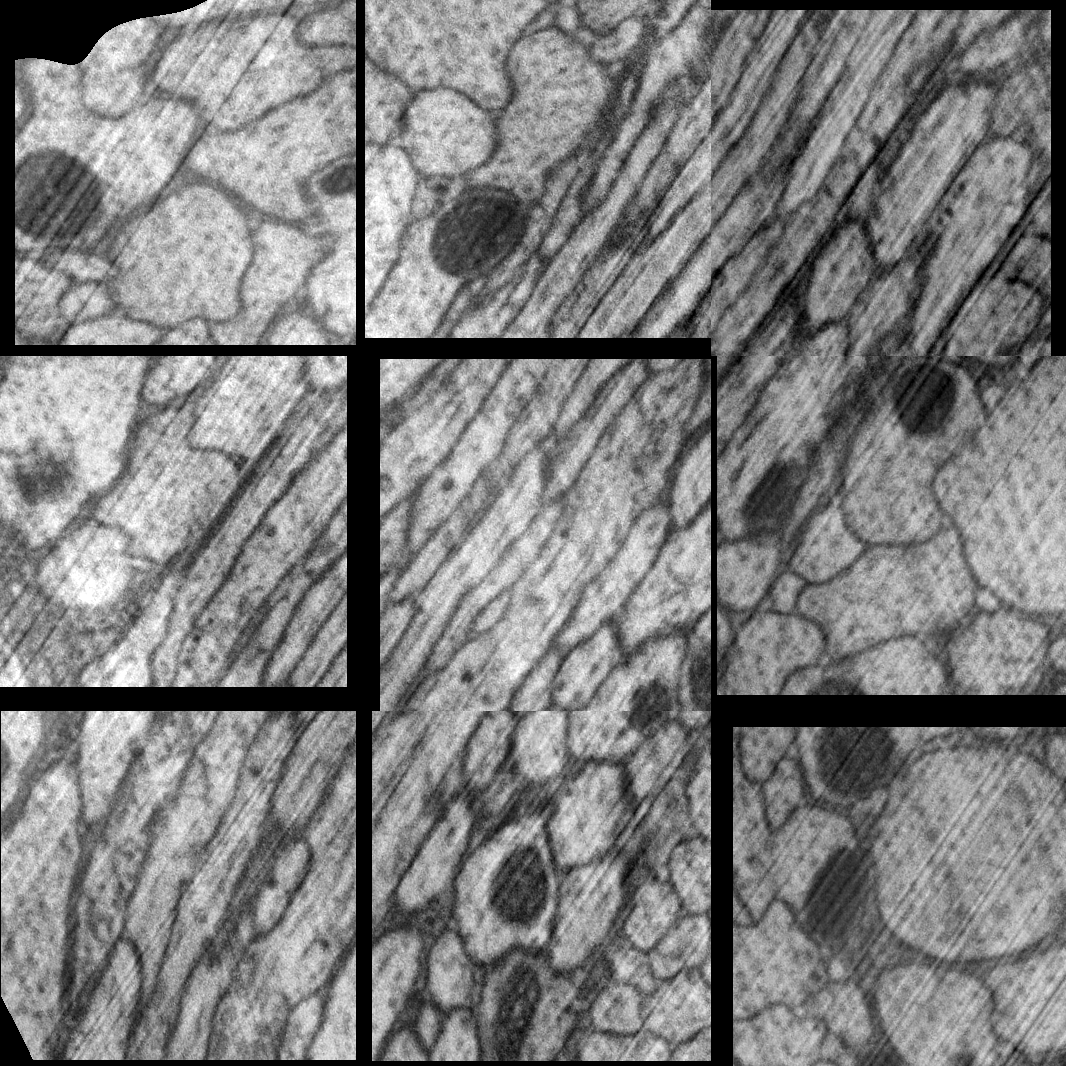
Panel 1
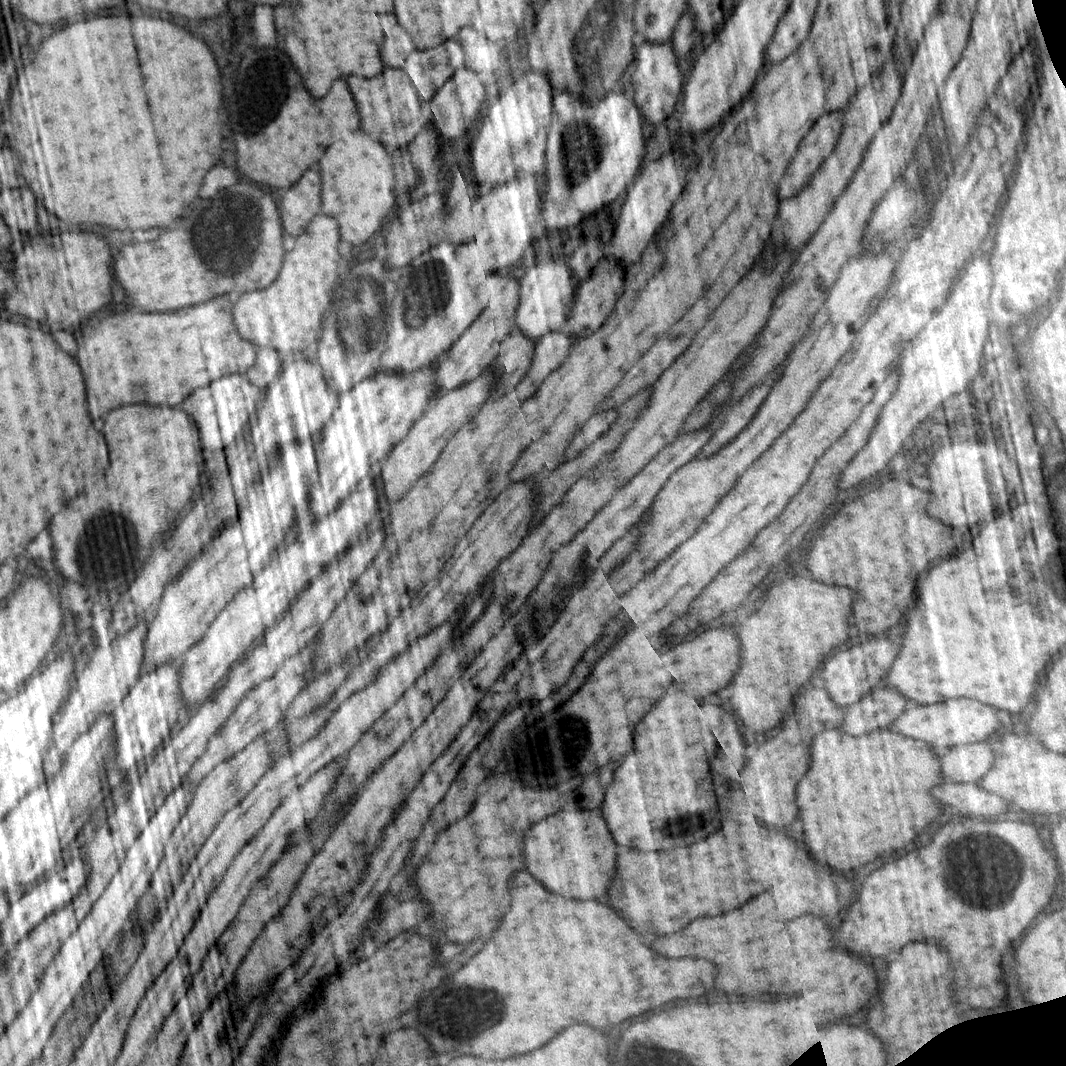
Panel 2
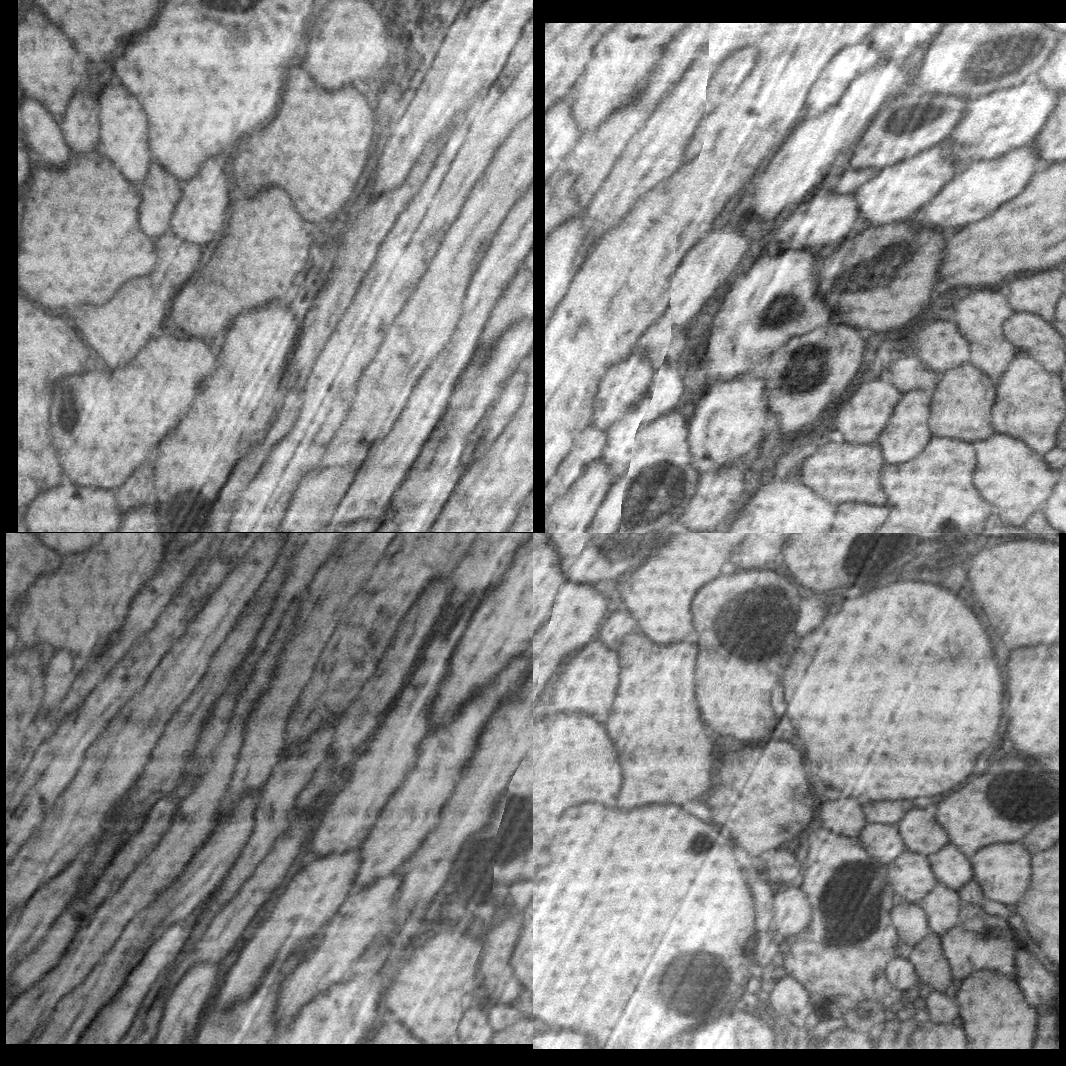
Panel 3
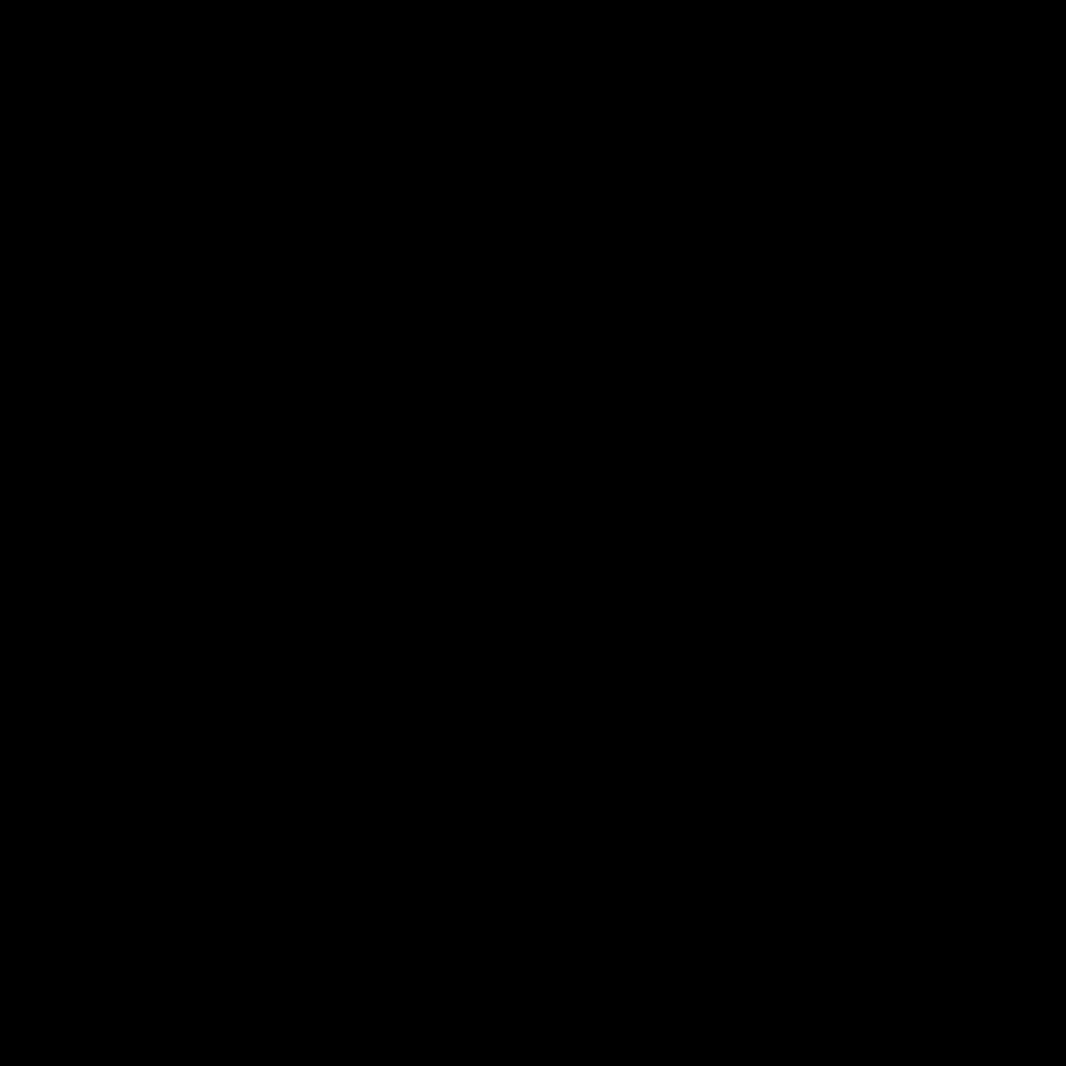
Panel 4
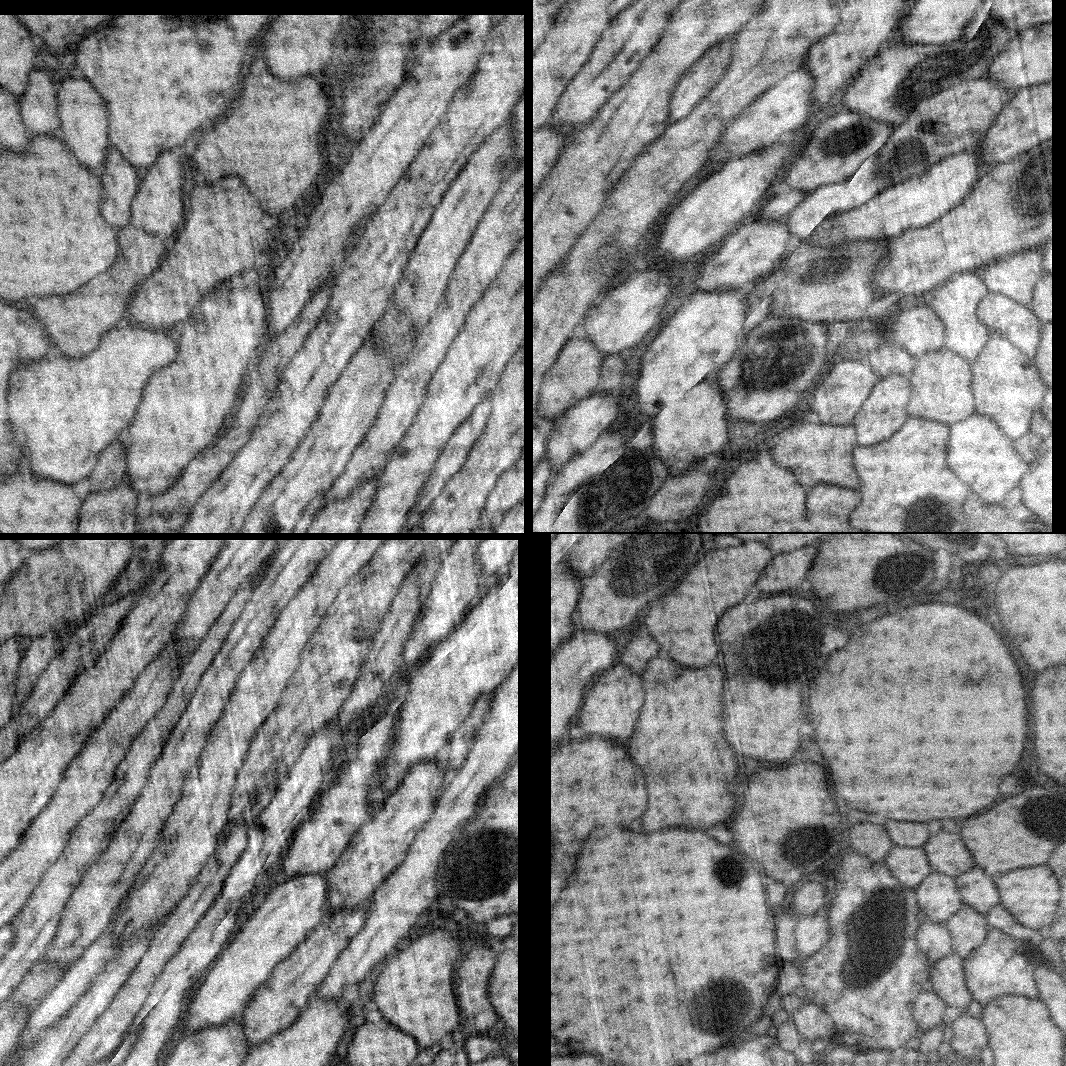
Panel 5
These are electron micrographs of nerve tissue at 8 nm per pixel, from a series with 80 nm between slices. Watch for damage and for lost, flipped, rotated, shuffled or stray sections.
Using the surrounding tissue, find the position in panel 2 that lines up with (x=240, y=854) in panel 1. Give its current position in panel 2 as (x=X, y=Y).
(x=842, y=200)

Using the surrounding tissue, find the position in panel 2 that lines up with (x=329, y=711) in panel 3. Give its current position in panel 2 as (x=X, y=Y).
(x=308, y=661)

